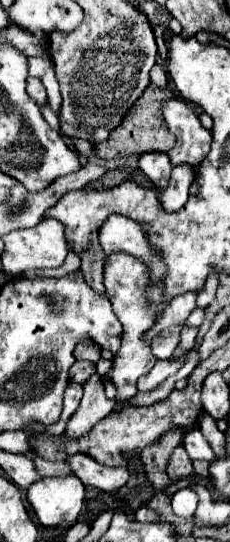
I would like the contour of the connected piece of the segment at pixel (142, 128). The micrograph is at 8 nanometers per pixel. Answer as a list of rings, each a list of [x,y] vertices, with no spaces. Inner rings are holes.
[[[153,83],[145,89],[145,93],[139,97],[139,101],[135,101],[135,105],[127,111],[127,115],[123,117],[121,125],[115,127],[109,137],[101,143],[93,143],[93,151],[99,159],[115,159],[115,157],[127,157],[127,155],[141,155],[141,153],[149,153],[149,151],[169,151],[175,145],[175,135],[169,133],[163,117],[161,117],[161,105],[163,101],[167,101],[173,95],[171,87],[159,89]]]

